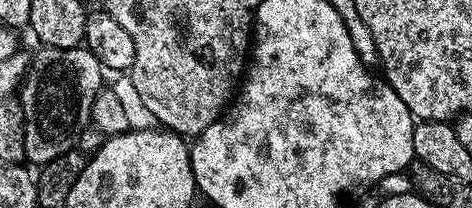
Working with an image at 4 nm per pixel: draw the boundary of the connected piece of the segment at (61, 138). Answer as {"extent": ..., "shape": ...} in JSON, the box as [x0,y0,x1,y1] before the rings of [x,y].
{"extent":[18,46,105,167],"shape":[[[45,46],[37,49],[37,54],[33,53],[30,58],[30,65],[27,70],[27,74],[22,79],[22,85],[18,90],[18,99],[20,106],[24,109],[24,144],[25,144],[25,156],[29,163],[36,162],[37,167],[41,167],[47,164],[50,160],[54,160],[58,156],[62,156],[67,150],[73,149],[77,145],[78,139],[84,127],[89,125],[92,116],[92,105],[94,104],[94,96],[98,96],[98,92],[105,85],[104,76],[105,71],[102,69],[102,65],[95,54],[87,48],[81,48],[75,46],[74,48],[54,48],[53,46]]]}

